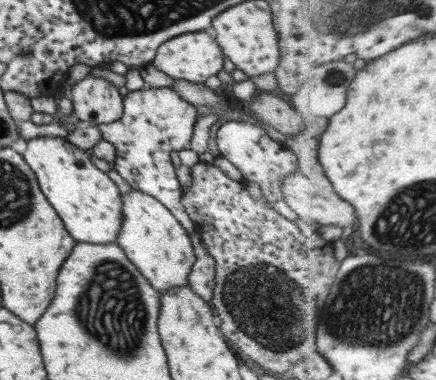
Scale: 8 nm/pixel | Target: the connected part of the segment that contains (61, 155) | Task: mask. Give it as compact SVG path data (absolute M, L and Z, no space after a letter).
M33 137L22 153L49 205L63 221L67 233L79 243L113 243L121 227L121 198L113 181L95 167L89 152L73 147L66 138Z

